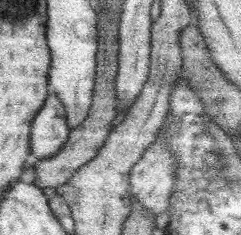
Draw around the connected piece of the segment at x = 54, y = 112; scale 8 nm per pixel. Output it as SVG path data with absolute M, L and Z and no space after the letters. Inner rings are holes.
M48 94L46 102L32 120L30 152L40 160L54 156L68 138L66 110L56 94Z

